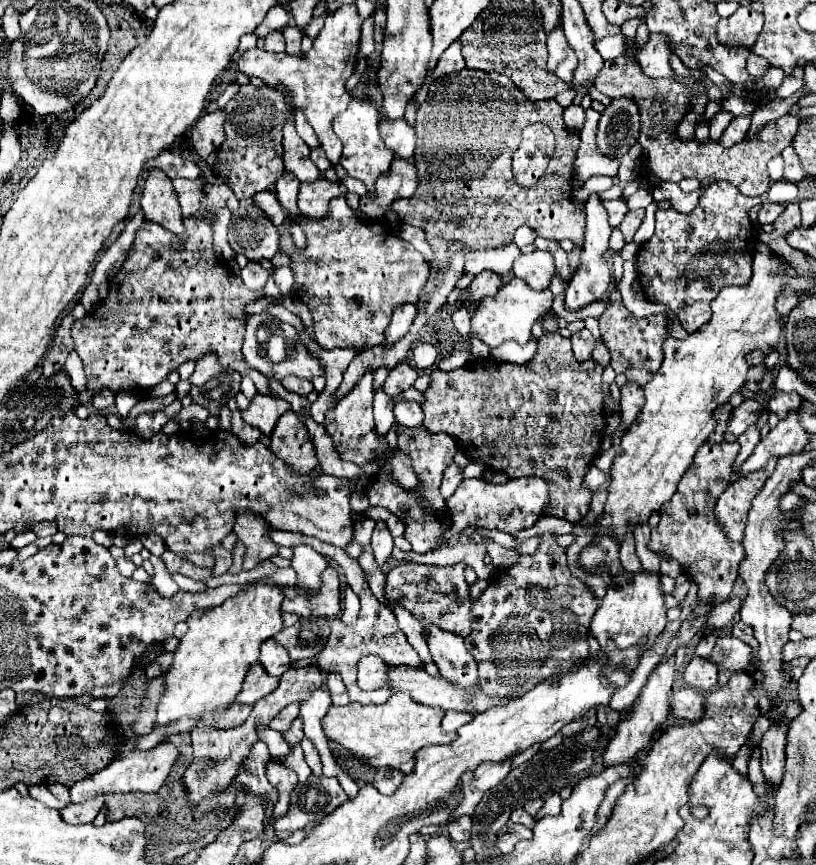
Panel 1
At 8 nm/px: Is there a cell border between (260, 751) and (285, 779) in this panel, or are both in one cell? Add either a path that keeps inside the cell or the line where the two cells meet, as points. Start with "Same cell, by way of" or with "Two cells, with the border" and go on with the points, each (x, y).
Two cells, with the border (273, 760), (268, 761), (265, 776), (278, 790), (278, 802), (275, 804), (274, 816)

